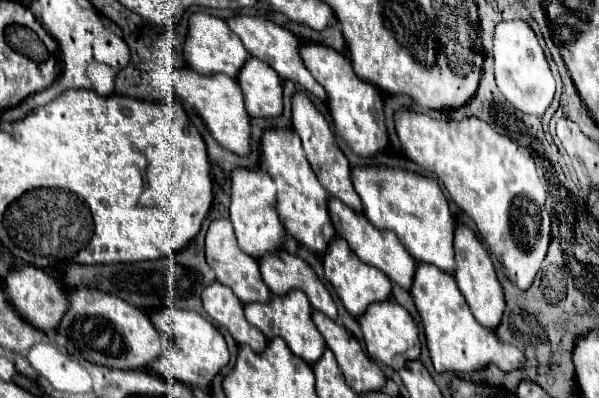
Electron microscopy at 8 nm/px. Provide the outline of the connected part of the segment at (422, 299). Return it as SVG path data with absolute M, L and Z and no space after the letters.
M418 263L414 273L414 283L410 287L410 295L414 299L416 311L420 313L426 345L436 371L470 373L490 363L498 365L502 371L512 371L520 367L524 353L512 345L500 343L500 339L492 329L486 329L476 323L474 315L470 313L470 307L466 307L464 295L458 291L454 277L450 273L444 273L442 269L428 263Z

